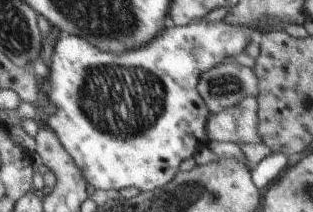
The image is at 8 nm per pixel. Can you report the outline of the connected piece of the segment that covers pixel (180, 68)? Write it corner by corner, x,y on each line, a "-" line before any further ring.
202,17
184,26
168,24
160,35
156,35
156,39
152,39
152,43
146,43
142,47
128,49
128,51
122,51
122,53
110,53
110,51
102,51
102,49
94,47
83,37
61,33
54,45
52,57
50,57
50,91
47,94
49,102
56,107
56,113
43,118
42,121
56,133
62,147
68,151
72,161
85,175
87,183
91,184
96,190
108,191
114,189
118,191
126,187
135,187
142,192
148,192
165,189
167,184
175,179
180,163
188,157
194,157
194,153
198,149
202,149
202,145
206,145
206,141
208,141
208,137
206,137
208,131
204,131
204,127
207,127
211,112
208,111
208,105
204,103
203,96
200,95
199,79
214,67
228,62
229,57
232,57
232,55
244,53
242,49
246,47
246,43
252,41
252,35
254,35
254,29
236,27
236,25
228,23
226,19
220,22
211,22
206,20
206,17

